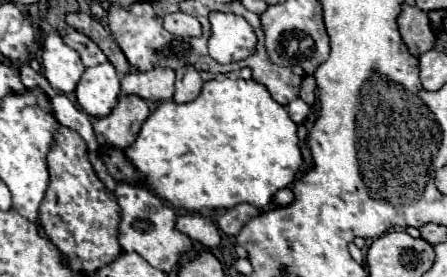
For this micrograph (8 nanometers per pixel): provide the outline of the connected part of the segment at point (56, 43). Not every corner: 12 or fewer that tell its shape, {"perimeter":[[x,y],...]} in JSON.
{"perimeter":[[58,33],[44,39],[42,67],[50,87],[74,93],[80,55]]}

